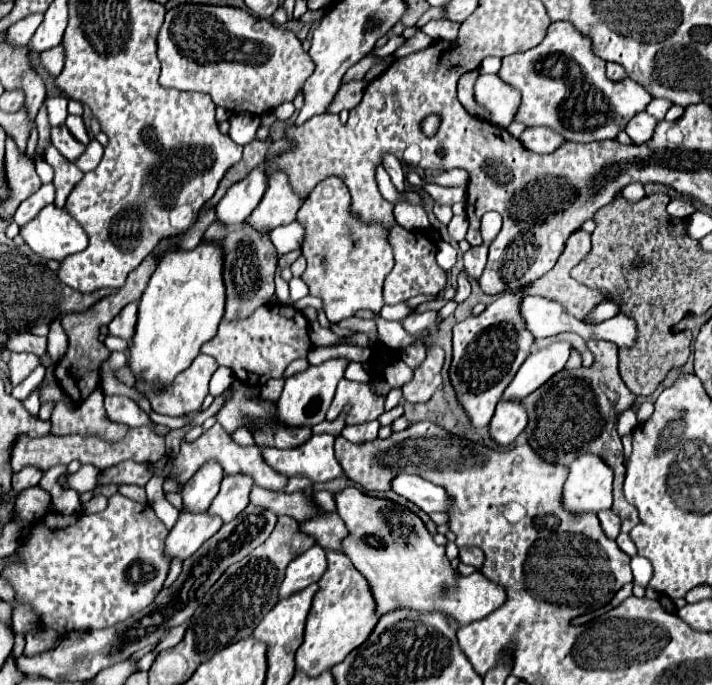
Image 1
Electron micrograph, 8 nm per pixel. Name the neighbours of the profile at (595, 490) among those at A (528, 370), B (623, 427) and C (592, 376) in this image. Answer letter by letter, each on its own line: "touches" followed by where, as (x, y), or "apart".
A: apart
B: apart
C: touches (606, 464)

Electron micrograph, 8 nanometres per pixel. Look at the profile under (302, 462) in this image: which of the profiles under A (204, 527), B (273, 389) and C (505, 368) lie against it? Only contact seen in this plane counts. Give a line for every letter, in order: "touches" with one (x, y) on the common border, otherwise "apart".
A: apart
B: apart
C: apart

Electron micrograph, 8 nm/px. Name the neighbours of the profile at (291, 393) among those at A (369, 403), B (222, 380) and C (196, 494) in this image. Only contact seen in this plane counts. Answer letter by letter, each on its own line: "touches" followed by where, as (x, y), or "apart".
A: touches (332, 399)
B: apart
C: apart

